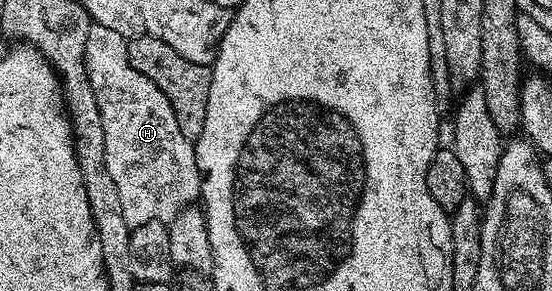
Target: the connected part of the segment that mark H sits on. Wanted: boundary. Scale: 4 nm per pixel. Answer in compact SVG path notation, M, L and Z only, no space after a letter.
M94 24L91 25L88 32L88 44L84 44L84 60L88 64L88 80L92 82L92 93L96 96L96 108L100 108L100 120L104 124L104 164L108 164L108 176L112 176L116 189L120 192L120 205L124 211L124 220L128 220L130 227L149 222L168 224L185 206L193 206L199 201L202 192L202 171L198 168L194 143L186 139L184 132L180 132L180 124L176 124L176 112L172 108L172 104L168 104L168 96L164 96L164 92L160 92L160 88L156 88L156 84L152 84L152 80L148 80L148 76L144 76L140 72L136 72L136 68L132 68L132 64L128 60L127 41L124 36L120 36L120 32L112 32L112 28Z

